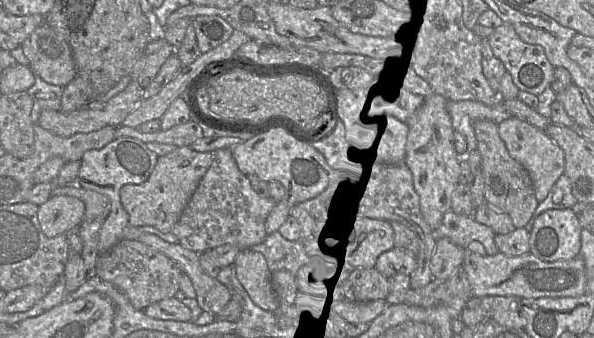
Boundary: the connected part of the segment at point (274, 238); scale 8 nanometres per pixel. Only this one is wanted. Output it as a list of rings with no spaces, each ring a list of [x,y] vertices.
[[[278,231],[268,234],[262,243],[250,249],[265,257],[271,273],[287,270],[295,275],[302,266],[310,264],[302,242],[287,240]]]

